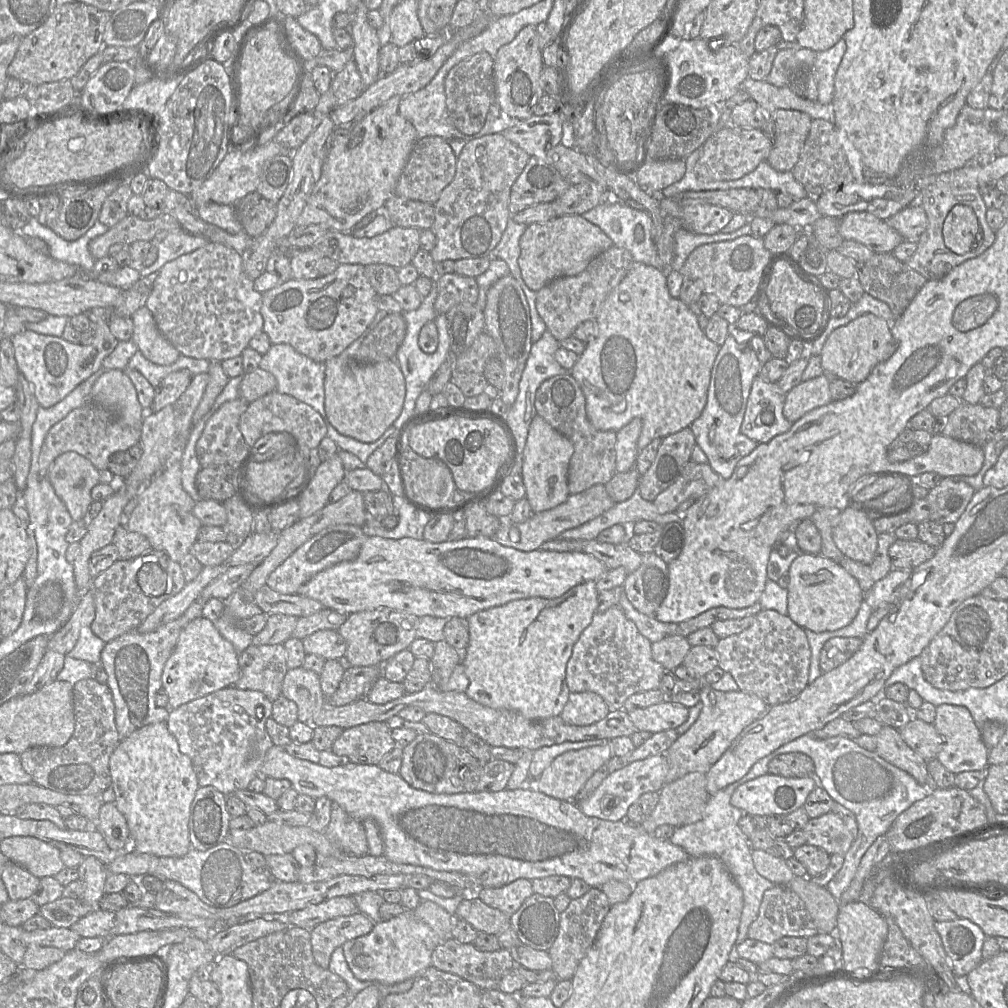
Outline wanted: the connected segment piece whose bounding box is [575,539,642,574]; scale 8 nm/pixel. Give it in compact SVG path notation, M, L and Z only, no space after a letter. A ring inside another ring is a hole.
M597 539L575 541L581 544L581 550L575 552L583 552L594 556L599 561L601 561L608 569L623 567L629 574L635 571L641 564L642 555L630 548L625 541L619 544L600 542Z

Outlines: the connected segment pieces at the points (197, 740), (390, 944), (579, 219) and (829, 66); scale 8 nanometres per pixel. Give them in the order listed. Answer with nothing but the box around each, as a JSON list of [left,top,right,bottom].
[[166,685,274,795],[341,911,440,985],[518,215,613,292],[811,38,846,104]]

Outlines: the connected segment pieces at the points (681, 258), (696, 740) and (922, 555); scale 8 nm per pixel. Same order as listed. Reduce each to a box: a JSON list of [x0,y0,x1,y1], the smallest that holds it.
[[669,223,751,271],[665,685,770,784],[888,539,936,572]]

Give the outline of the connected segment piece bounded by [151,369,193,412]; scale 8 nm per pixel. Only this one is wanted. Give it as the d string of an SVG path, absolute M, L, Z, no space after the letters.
M187 369L168 374L155 388L154 403L151 411L158 412L169 405L174 405L188 388L193 375Z

